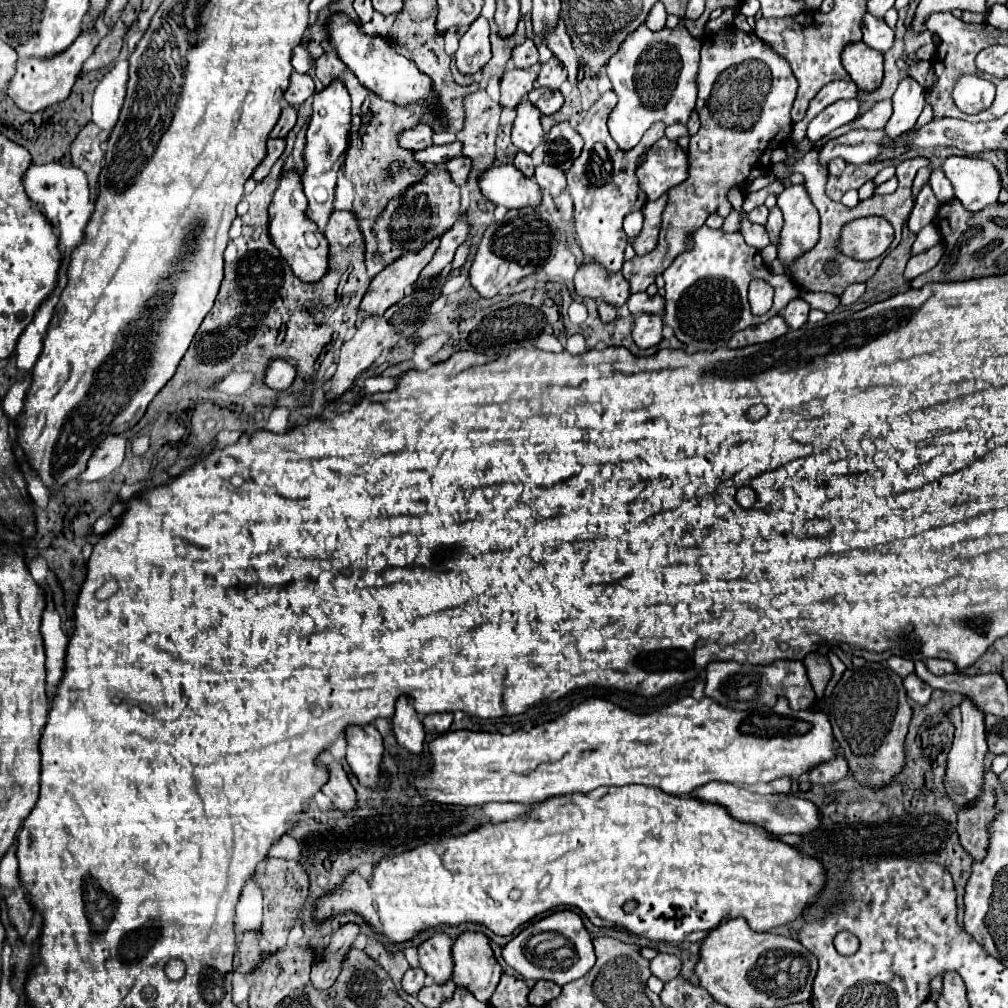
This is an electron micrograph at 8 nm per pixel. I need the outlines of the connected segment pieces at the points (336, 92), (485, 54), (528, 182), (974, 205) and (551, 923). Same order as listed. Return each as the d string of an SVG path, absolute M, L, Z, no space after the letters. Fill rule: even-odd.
M332 80L322 92L314 94L312 102L312 118L306 134L306 170L302 174L302 186L304 194L308 196L308 218L318 224L320 230L324 230L328 216L332 212L332 200L334 200L334 188L336 188L336 172L344 164L344 152L348 146L348 134L350 134L350 94L342 80Z
M478 16L470 28L460 36L460 48L456 52L456 66L462 74L476 74L490 60L488 20Z
M512 164L486 170L480 176L480 188L488 200L506 208L526 208L542 202L542 188Z
M948 156L942 168L954 186L954 196L970 212L978 212L998 200L1002 180L990 160L980 156Z
M558 910L528 924L516 938L512 938L502 948L502 956L506 964L512 966L524 978L552 980L558 986L586 976L596 962L592 938L584 928L582 918L572 910Z

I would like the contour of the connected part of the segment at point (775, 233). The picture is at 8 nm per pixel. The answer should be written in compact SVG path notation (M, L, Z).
M776 208L770 210L770 216L768 216L768 222L766 222L766 230L768 230L768 236L770 236L770 244L774 246L780 246L780 230L784 226L784 220L782 220L782 212Z

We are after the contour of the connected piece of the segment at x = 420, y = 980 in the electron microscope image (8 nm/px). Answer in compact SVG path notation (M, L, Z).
M408 968L402 978L402 988L408 994L416 994L426 984L426 974L420 968Z

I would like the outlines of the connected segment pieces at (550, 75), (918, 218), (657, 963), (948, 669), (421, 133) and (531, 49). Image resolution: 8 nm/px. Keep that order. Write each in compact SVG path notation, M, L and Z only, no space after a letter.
M550 58L538 74L538 84L550 90L558 90L564 80L566 80L566 68L562 68L562 62L558 58Z
M924 184L918 198L916 198L914 210L908 218L908 230L912 234L918 234L920 228L924 228L926 224L930 224L934 220L938 206L940 206L940 202L934 198L934 192L932 192L930 184Z
M658 952L652 960L650 960L650 970L654 976L658 976L662 982L670 982L678 976L680 972L680 966L682 962L672 956L672 954L664 954L664 952Z
M934 658L934 660L926 660L926 666L928 666L928 670L932 674L938 674L938 676L956 672L956 668L954 668L954 664L950 664L950 660L938 660L938 658Z
M418 124L414 130L406 130L400 136L400 144L412 150L424 150L432 146L432 128L428 124Z
M528 38L524 44L520 44L512 50L512 60L518 68L530 68L532 64L538 62L538 50L536 50L536 44L532 42L532 38Z

